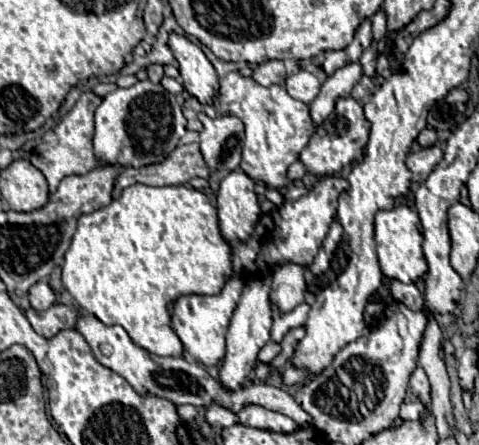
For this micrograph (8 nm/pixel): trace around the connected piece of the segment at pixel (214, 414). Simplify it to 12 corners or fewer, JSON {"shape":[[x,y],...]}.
{"shape":[[211,404],[207,408],[207,422],[211,426],[227,428],[237,424],[231,410]]}

